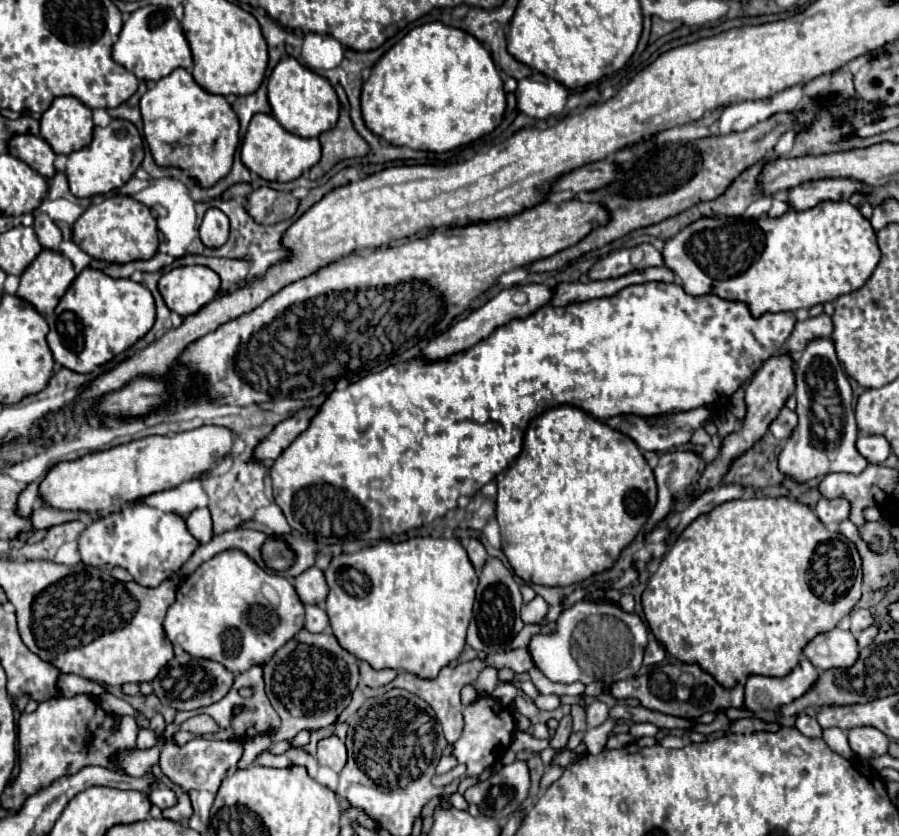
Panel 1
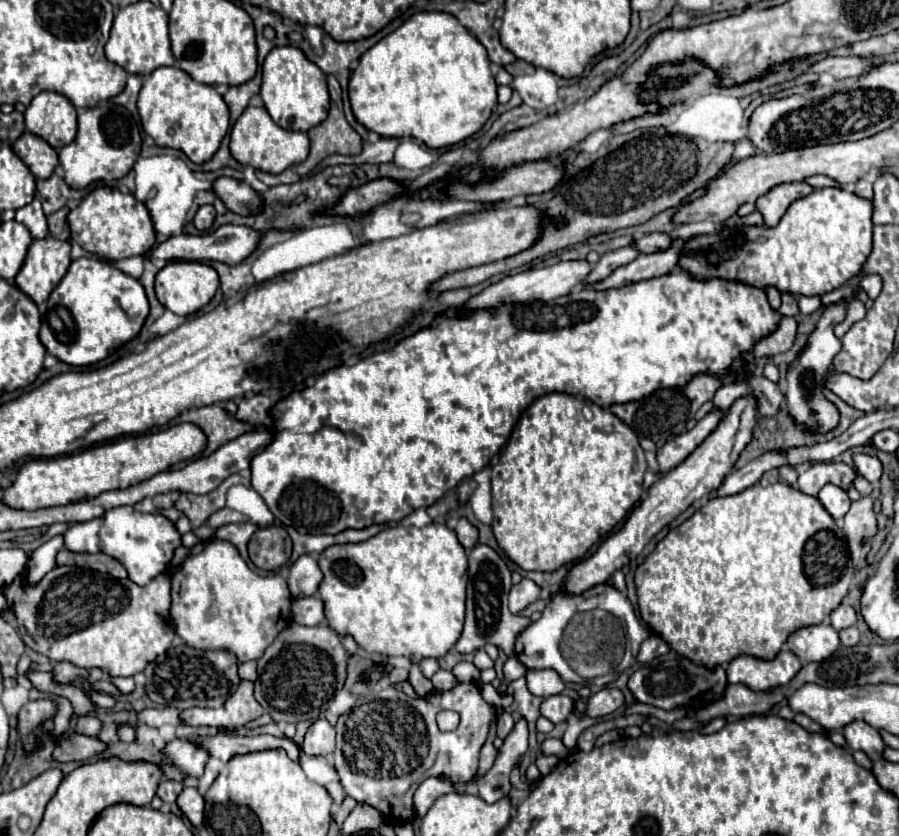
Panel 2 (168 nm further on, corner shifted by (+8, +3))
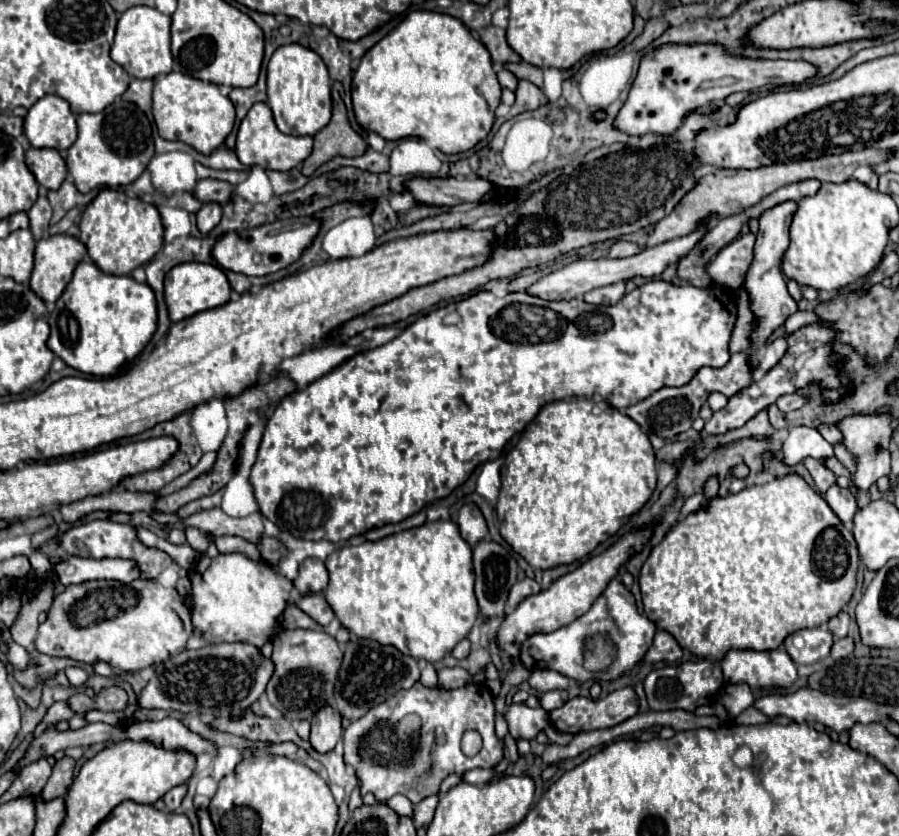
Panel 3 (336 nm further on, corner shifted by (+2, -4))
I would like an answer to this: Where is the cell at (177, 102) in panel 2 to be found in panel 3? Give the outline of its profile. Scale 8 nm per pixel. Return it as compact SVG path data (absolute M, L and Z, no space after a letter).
M168 73L154 81L154 119L164 139L180 139L200 153L208 155L218 149L234 127L234 105L220 93L216 83L204 83L184 73Z

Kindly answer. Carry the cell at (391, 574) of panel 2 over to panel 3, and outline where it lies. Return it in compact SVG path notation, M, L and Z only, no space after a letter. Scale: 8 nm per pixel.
M426 521L420 527L382 537L378 541L344 545L328 555L326 569L330 573L330 583L324 591L324 597L342 625L356 637L392 645L414 659L426 659L430 663L440 661L470 633L478 617L472 579L472 549L462 539L458 525L452 521Z

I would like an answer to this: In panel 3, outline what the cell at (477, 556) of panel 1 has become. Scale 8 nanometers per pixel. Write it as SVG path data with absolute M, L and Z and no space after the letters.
M468 503L468 505L464 505L460 509L458 527L460 527L460 533L468 541L470 547L474 547L478 541L482 541L488 535L486 519L484 519L482 511L474 503Z

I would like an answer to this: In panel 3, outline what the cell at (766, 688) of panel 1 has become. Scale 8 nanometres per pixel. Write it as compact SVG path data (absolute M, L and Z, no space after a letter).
M784 645L772 651L728 651L720 665L728 683L748 683L750 687L790 687L798 677L796 665L784 651Z

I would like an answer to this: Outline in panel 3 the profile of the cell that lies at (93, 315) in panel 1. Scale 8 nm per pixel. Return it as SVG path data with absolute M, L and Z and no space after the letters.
M82 261L74 269L74 277L56 301L54 311L48 317L50 336L48 347L70 367L96 377L112 377L116 375L122 365L136 359L136 355L150 343L154 331L156 331L158 311L156 311L156 299L154 291L146 283L138 283L136 279L124 275L104 275L92 261Z

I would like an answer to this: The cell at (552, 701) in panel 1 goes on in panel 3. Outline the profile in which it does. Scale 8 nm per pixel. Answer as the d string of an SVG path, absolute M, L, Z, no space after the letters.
M540 669L540 671L532 671L528 683L536 691L544 693L544 691L552 691L552 689L566 689L568 677L558 671L552 671L552 669Z

